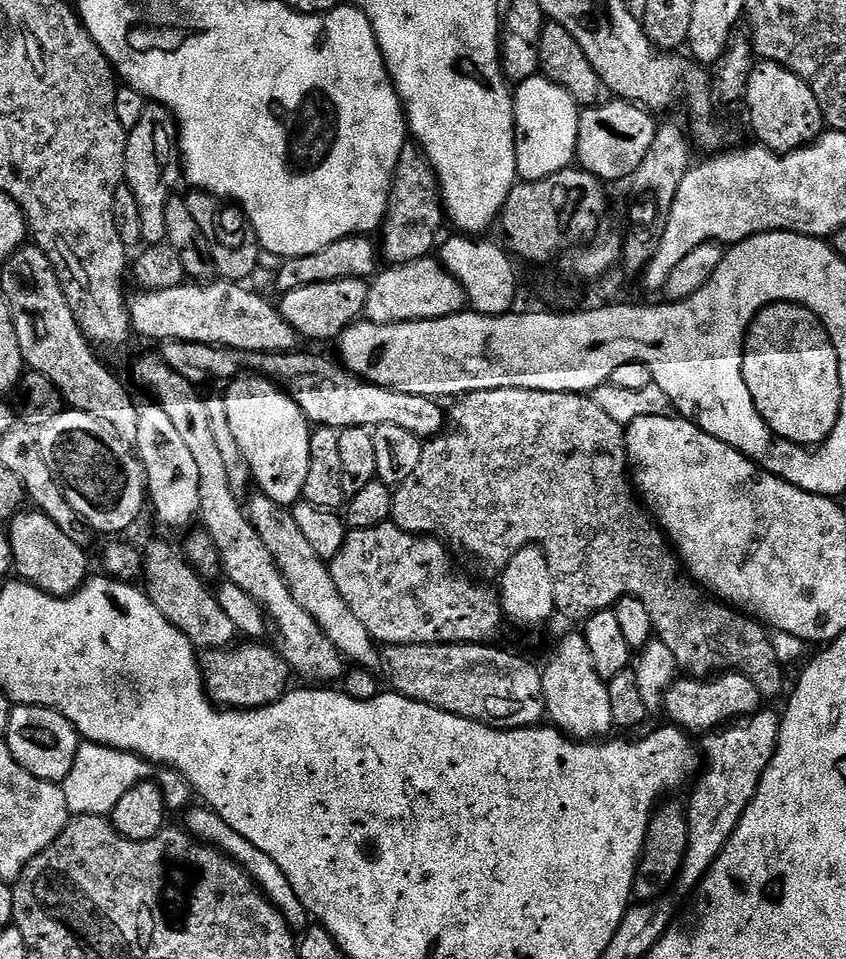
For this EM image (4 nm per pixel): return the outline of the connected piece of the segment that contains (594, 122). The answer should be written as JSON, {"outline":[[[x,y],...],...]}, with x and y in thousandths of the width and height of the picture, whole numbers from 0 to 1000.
{"outline":[[[727,102],[712,111],[689,114],[683,127],[681,149],[684,174],[710,190],[741,189],[754,177],[754,173],[759,173],[764,156],[768,156],[768,148],[773,148],[778,129],[771,125],[774,125],[772,118],[766,114]]]}

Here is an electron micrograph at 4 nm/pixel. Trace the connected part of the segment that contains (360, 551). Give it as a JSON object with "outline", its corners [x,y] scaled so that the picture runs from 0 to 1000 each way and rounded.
{"outline":[[[460,544],[457,546],[448,546],[441,551],[415,552],[407,560],[404,574],[400,574],[397,581],[388,588],[388,593],[395,603],[395,611],[400,611],[400,619],[404,619],[404,624],[409,624],[409,632],[414,632],[414,636],[418,636],[423,649],[428,649],[428,653],[433,653],[433,657],[437,657],[440,664],[450,673],[514,672],[517,668],[522,672],[571,672],[573,669],[585,668],[584,665],[590,661],[591,654],[598,651],[596,636],[591,633],[590,620],[583,614],[580,617],[572,609],[561,609],[553,601],[543,601],[534,593],[534,580],[528,574],[531,575],[519,562],[509,559],[488,558],[488,556],[472,551],[469,546]]]}

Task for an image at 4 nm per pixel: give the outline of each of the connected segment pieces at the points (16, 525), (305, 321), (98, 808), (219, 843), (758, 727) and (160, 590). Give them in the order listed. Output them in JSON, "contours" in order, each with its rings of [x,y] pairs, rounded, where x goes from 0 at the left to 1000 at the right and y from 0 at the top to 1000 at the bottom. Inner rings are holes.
{"contours":[[[[26,532],[12,543],[7,554],[18,600],[28,608],[39,609],[41,613],[60,621],[85,621],[105,604],[105,577],[95,571],[87,561],[78,561],[78,557],[73,557],[73,553],[69,553],[69,548],[64,548],[64,544],[54,540],[54,536]]],[[[409,290],[400,294],[376,294],[357,302],[343,302],[329,313],[333,332],[348,340],[351,351],[364,355],[396,356],[414,339],[422,337],[430,330],[430,320],[435,310],[435,292]]],[[[96,775],[92,786],[87,790],[87,799],[80,810],[73,814],[78,828],[78,840],[86,852],[113,850],[126,852],[139,840],[144,831],[163,815],[176,812],[181,808],[181,798],[160,788],[157,784],[145,784],[138,780],[126,780],[119,776]]],[[[245,840],[235,842],[228,842],[221,848],[221,851],[223,850],[222,859],[220,858],[221,867],[234,876],[248,879],[266,892],[273,893],[301,918],[304,926],[340,958],[346,969],[358,969],[365,962],[366,956],[357,945],[357,941],[352,941],[352,932],[348,932],[348,924],[343,924],[343,920],[338,920],[338,911],[333,911],[333,907],[329,907],[329,899],[324,899],[324,895],[319,895],[319,891],[310,891],[310,886],[305,886],[305,882],[300,882],[300,878],[291,878],[291,874],[286,874],[286,870],[281,870],[281,865],[272,865],[272,861],[267,861],[267,857],[262,857],[262,853],[257,847],[252,847]]],[[[900,740],[831,769],[837,802],[832,805],[832,813],[824,815],[818,831],[811,837],[813,885],[809,902],[799,914],[798,929],[817,931],[826,926],[827,919],[844,903],[849,891],[853,891],[882,840],[892,832],[901,807],[915,790],[922,773],[922,752],[923,748],[918,743],[916,747],[913,742]]],[[[184,563],[176,569],[175,576],[169,577],[168,609],[170,607],[175,623],[203,652],[222,663],[233,677],[271,675],[281,663],[277,649],[272,649],[262,632],[258,632],[254,616],[241,610],[245,608],[222,587],[219,577],[209,568],[208,571],[194,563]]]]}

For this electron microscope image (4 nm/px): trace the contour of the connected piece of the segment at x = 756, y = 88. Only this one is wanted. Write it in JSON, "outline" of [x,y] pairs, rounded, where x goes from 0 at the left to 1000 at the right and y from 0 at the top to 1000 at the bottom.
{"outline":[[[909,63],[890,66],[877,108],[884,112],[889,138],[898,145],[895,147],[913,158],[926,161],[952,154],[965,147],[976,133],[967,102],[962,102],[962,94],[957,94],[957,90],[953,90],[943,77]]]}

